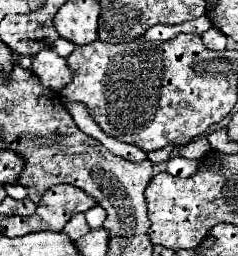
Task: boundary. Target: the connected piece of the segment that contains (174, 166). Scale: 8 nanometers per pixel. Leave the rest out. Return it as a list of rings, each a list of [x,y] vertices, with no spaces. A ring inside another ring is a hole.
[[[171,156],[171,160],[167,160],[167,172],[173,176],[193,176],[197,172],[197,168],[201,168],[201,160],[187,160],[181,156]]]

